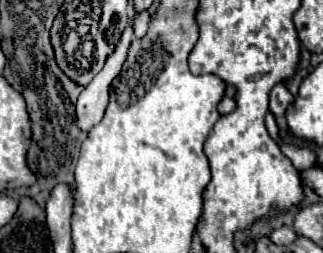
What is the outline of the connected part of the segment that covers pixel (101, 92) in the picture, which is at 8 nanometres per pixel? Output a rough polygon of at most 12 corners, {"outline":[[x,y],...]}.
{"outline":[[132,28],[102,72],[78,96],[76,124],[88,134],[102,120],[108,88],[126,60]]}

